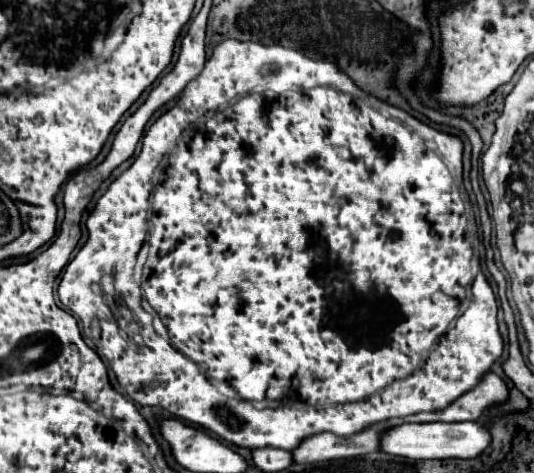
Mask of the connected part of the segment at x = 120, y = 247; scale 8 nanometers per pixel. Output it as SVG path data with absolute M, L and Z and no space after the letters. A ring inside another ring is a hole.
M224 40L214 48L214 54L210 60L206 60L204 70L184 88L174 108L164 112L150 126L134 164L120 178L116 178L106 194L98 200L94 214L90 214L86 222L88 240L62 274L60 300L76 317L78 324L79 320L82 322L81 332L90 332L90 326L98 322L102 330L102 354L110 362L118 384L134 402L142 406L156 406L178 418L200 424L212 430L216 436L242 448L272 446L294 450L294 446L298 446L298 442L310 434L334 432L338 436L346 436L386 418L444 410L450 402L454 402L456 396L474 388L480 382L480 376L490 370L496 358L502 356L504 342L496 322L498 304L490 284L484 278L480 257L474 253L484 251L484 245L473 210L474 205L463 183L462 142L456 136L438 132L418 122L406 111L368 96L348 75L338 70L334 62L312 60L302 52L282 48L278 44L262 46L258 42ZM146 218L148 239L142 246L144 238L140 240L140 226L146 234ZM150 230L162 230L164 234L164 266L148 266ZM114 274L140 274L143 281L142 307L152 316L157 335L162 340L168 340L168 348L152 350L154 344L137 346L133 333L139 333L141 328L134 320L129 327L132 336L125 336L121 331L114 314L103 300L106 291L111 289L109 277ZM210 380L226 380L226 384L236 392L236 398L224 396ZM252 402L264 402L266 408L256 408Z

